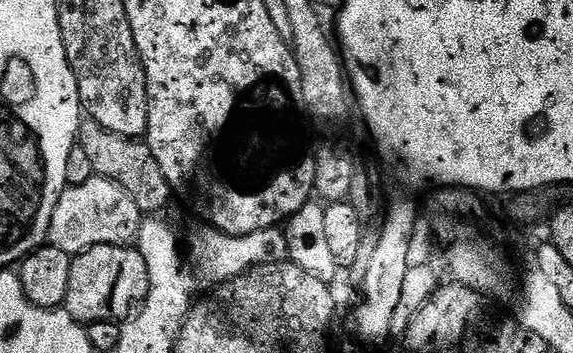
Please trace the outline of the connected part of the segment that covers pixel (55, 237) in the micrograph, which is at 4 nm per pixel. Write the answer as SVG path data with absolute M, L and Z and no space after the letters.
M89 177L83 183L67 186L52 213L49 246L64 249L72 257L96 245L131 246L142 228L143 212L128 197L125 187L110 179Z

